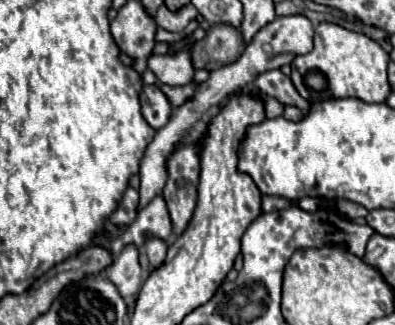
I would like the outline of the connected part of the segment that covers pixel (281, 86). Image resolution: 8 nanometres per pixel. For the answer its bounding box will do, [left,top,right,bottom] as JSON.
[253,70,311,112]

